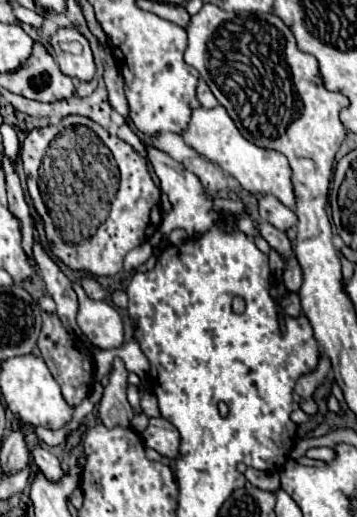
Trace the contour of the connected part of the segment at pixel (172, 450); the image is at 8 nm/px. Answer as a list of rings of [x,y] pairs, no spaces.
[[[152,417],[148,421],[148,427],[140,435],[146,441],[144,445],[156,449],[160,455],[166,455],[170,459],[174,459],[178,455],[180,433],[164,417],[156,417],[156,419]]]

